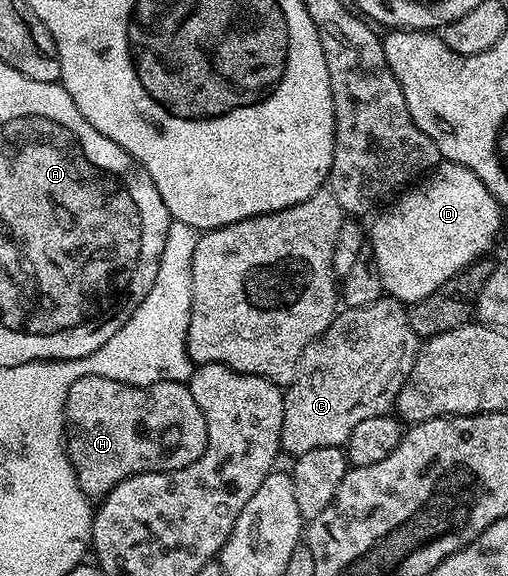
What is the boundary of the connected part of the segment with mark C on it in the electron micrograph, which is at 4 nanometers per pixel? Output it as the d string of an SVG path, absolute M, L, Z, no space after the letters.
M384 294L376 302L359 308L343 307L328 330L306 347L298 363L296 378L285 389L282 452L297 458L308 454L308 450L320 450L320 446L342 448L364 418L387 415L395 407L419 347L420 337L412 330L407 305L393 296Z

